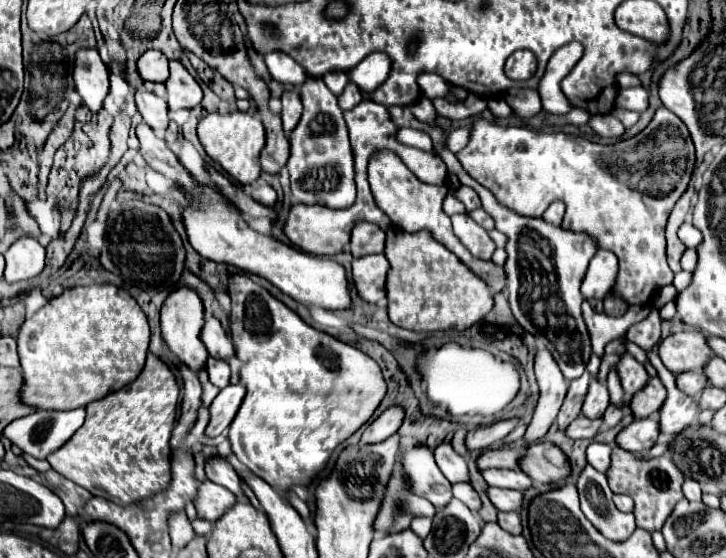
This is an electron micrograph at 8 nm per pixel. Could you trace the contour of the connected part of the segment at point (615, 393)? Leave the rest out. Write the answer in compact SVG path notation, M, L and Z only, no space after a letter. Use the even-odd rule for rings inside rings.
M612 367L610 369L610 373L608 373L608 389L610 389L610 401L614 403L614 405L618 405L618 407L622 407L622 387L620 387L620 377L618 377L618 373L616 373L616 367Z

